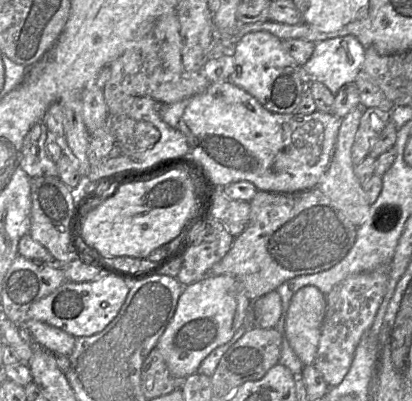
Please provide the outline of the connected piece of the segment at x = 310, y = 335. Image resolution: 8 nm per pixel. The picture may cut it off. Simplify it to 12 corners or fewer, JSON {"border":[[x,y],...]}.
{"border":[[313,285],[291,299],[285,332],[305,366],[314,364],[326,296]]}

